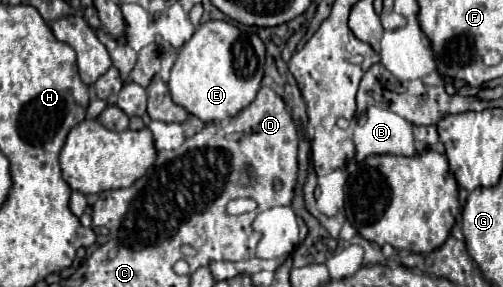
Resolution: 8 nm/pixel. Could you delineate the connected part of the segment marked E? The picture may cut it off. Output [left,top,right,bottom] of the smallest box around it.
[168,21,264,123]

